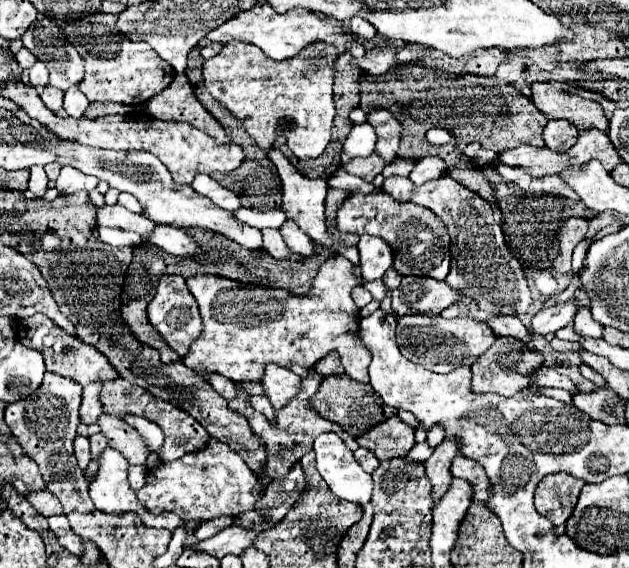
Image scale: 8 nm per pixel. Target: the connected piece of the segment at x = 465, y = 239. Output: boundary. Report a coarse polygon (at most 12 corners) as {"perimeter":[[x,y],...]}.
{"perimeter":[[449,175],[383,189],[447,225],[445,281],[495,315],[529,309],[493,209]]}

